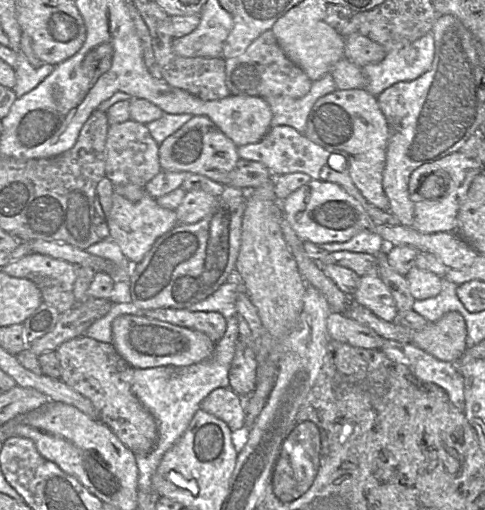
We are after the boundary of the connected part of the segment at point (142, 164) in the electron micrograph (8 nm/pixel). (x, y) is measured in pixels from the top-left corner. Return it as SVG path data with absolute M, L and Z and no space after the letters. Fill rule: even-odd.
M129 119L109 125L106 139L105 176L116 185L134 184L145 187L161 170L159 144L143 123Z

